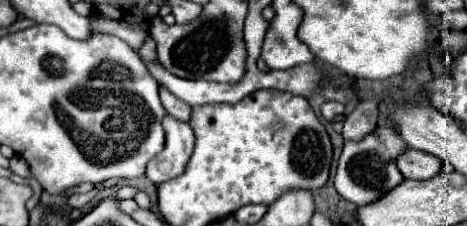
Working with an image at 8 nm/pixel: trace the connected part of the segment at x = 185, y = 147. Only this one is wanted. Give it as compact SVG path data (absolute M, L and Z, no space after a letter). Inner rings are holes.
M164 116L164 132L166 132L166 144L164 150L158 152L146 168L146 176L154 182L166 182L170 178L176 178L184 172L184 166L188 162L188 156L194 150L194 132L192 128L176 120L174 116Z

